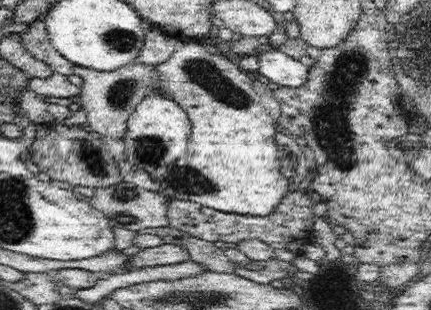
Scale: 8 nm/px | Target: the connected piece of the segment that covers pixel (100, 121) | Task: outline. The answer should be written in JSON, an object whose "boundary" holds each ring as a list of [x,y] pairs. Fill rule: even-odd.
{"boundary":[[[135,59],[115,71],[99,71],[85,66],[75,65],[75,73],[83,78],[80,98],[87,112],[87,127],[99,135],[119,137],[126,133],[125,124],[140,101],[147,95],[159,94],[159,80],[155,66]]]}

